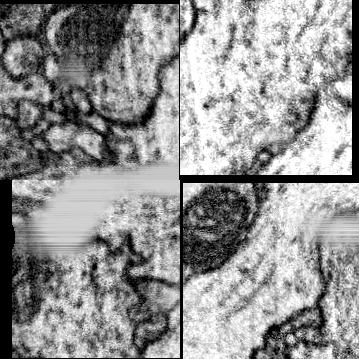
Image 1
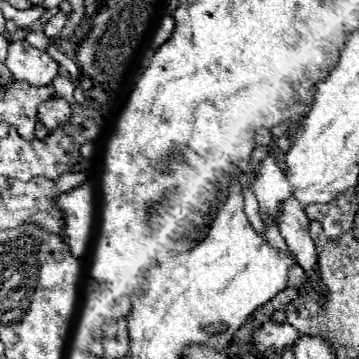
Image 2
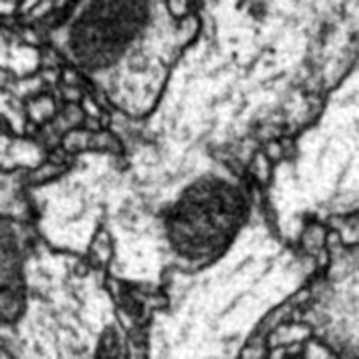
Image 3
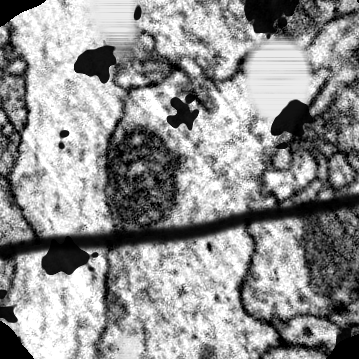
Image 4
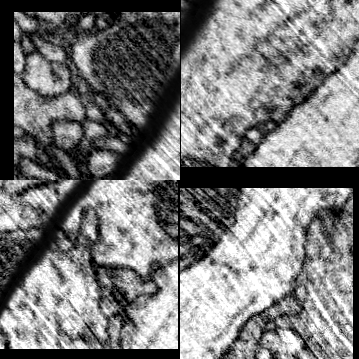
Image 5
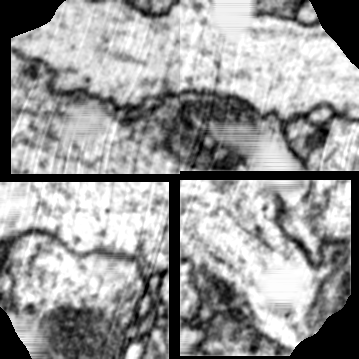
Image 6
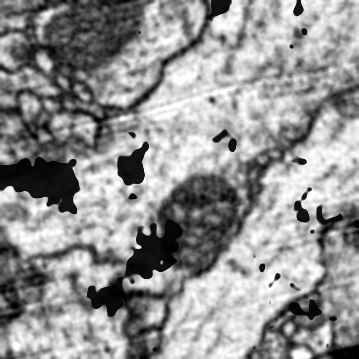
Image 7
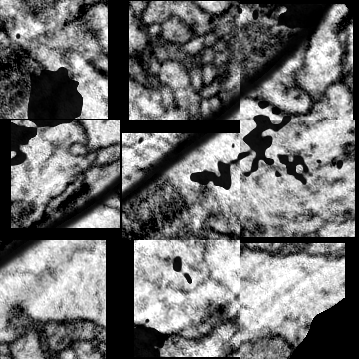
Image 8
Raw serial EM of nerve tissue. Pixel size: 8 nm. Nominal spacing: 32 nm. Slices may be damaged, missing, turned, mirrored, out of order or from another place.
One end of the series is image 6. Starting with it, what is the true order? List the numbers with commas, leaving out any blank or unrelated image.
6, 7, 1, 4, 5, 8, 3, 2

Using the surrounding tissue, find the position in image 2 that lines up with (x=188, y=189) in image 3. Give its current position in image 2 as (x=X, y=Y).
(x=165, y=189)

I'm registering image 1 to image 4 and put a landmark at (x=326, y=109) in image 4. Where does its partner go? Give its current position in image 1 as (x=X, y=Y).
(x=10, y=164)

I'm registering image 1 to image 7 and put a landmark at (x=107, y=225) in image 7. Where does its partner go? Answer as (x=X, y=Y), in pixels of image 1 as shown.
(x=125, y=223)

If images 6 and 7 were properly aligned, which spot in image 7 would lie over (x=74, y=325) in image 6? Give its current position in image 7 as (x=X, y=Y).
(x=111, y=31)

